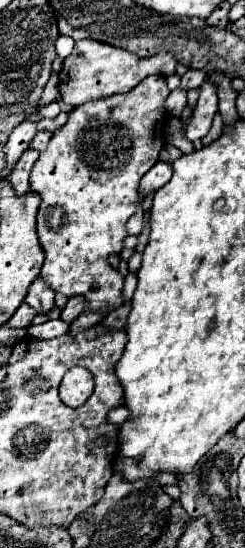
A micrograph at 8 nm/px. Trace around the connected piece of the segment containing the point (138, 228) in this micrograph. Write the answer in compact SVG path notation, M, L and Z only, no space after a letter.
M139 193L139 203L137 204L137 213L127 221L125 224L126 231L129 235L139 235L143 230L143 209L142 209L142 202L145 198L144 195Z

